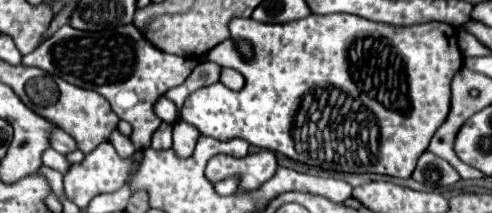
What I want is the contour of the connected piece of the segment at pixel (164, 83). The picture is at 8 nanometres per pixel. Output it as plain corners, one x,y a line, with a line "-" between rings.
129,23
111,31
91,35
87,31
73,29
71,25
63,25
57,33
45,39
37,51
25,55
23,65
35,65
71,85
103,95
111,103
111,109
119,115
119,119
131,123
131,143
135,151
145,151
151,145
151,135
161,125
161,119
153,113
153,105
169,89
181,85
189,77
197,61
169,55
157,49
141,35
141,31
133,23

